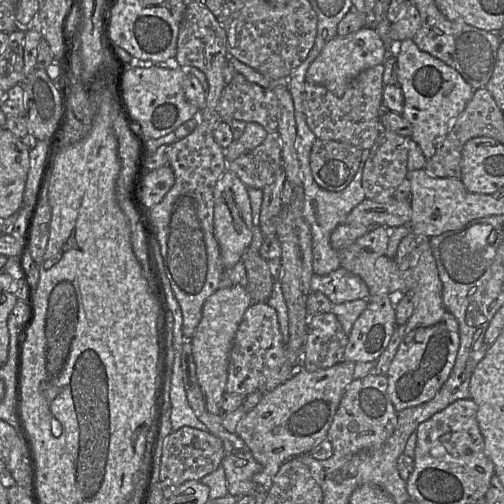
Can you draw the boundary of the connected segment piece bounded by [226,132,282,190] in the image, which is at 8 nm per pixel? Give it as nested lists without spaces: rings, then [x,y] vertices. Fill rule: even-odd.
[[[277,132],[268,133],[256,148],[226,162],[226,170],[236,174],[246,187],[261,190],[273,182],[281,168],[282,154]]]

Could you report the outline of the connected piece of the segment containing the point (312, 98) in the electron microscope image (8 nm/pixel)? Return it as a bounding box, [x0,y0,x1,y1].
[303,64,383,150]

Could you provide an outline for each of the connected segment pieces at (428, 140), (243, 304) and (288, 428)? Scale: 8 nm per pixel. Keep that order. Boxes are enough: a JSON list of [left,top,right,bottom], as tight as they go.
[[395,39,475,160],[190,285,253,414],[236,361,354,490]]

